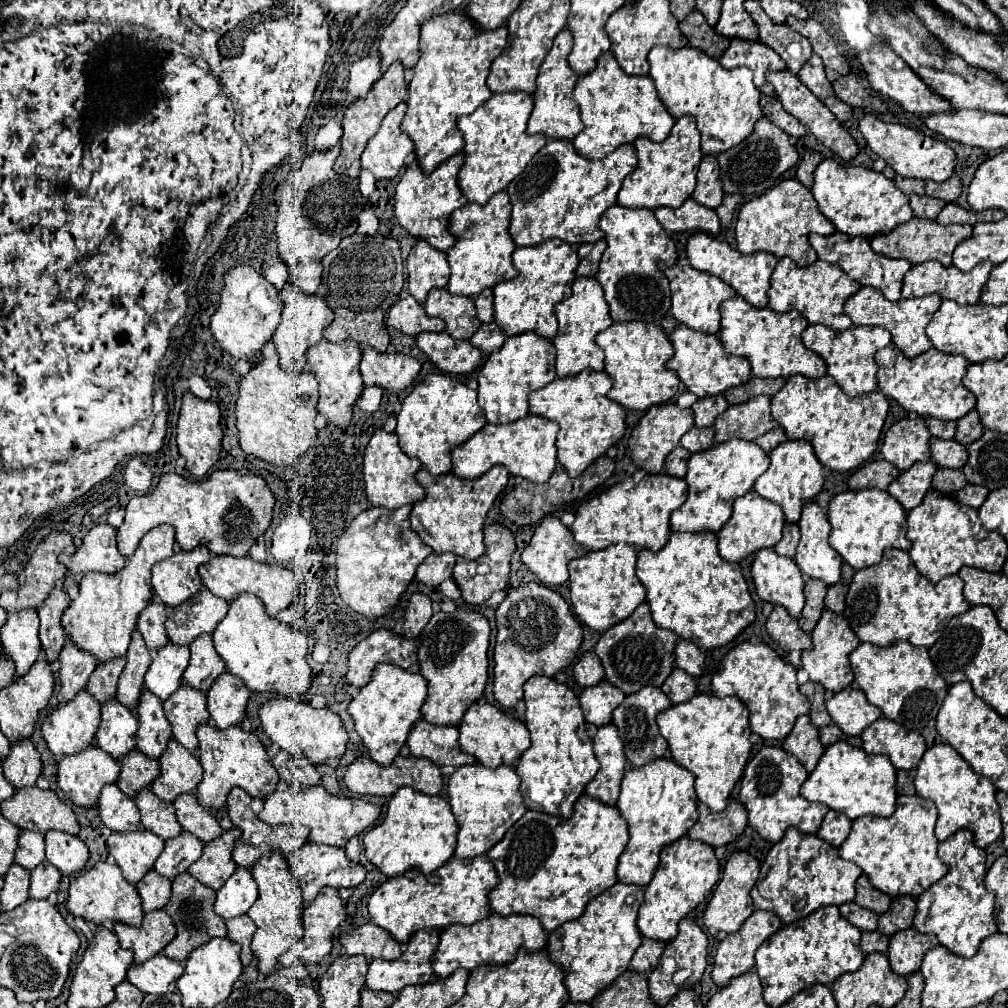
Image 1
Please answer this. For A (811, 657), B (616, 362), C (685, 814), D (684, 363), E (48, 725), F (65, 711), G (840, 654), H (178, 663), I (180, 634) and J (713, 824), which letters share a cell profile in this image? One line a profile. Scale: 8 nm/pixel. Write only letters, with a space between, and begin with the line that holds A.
A G
B
C
D
E F
H
I
J

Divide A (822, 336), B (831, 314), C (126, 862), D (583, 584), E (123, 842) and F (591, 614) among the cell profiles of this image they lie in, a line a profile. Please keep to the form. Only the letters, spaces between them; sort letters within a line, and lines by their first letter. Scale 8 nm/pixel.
A
B
C E
D F

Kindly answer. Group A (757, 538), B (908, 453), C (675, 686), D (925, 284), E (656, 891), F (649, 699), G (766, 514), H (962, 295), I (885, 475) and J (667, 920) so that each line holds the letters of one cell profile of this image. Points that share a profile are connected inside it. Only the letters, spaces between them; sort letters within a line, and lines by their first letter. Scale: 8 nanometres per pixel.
A G
B
C
D H
E J
F
I

